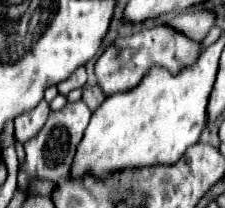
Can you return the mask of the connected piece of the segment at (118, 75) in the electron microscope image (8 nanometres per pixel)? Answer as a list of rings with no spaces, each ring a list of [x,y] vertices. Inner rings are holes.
[[[155,26],[149,30],[141,30],[133,36],[127,38],[117,38],[95,62],[95,74],[99,80],[99,86],[105,96],[117,94],[117,92],[127,92],[135,88],[145,72],[153,66],[165,66],[171,74],[177,74],[179,68],[189,66],[197,60],[201,54],[199,42],[187,40],[185,36],[179,36],[177,32],[171,32],[169,26]]]

